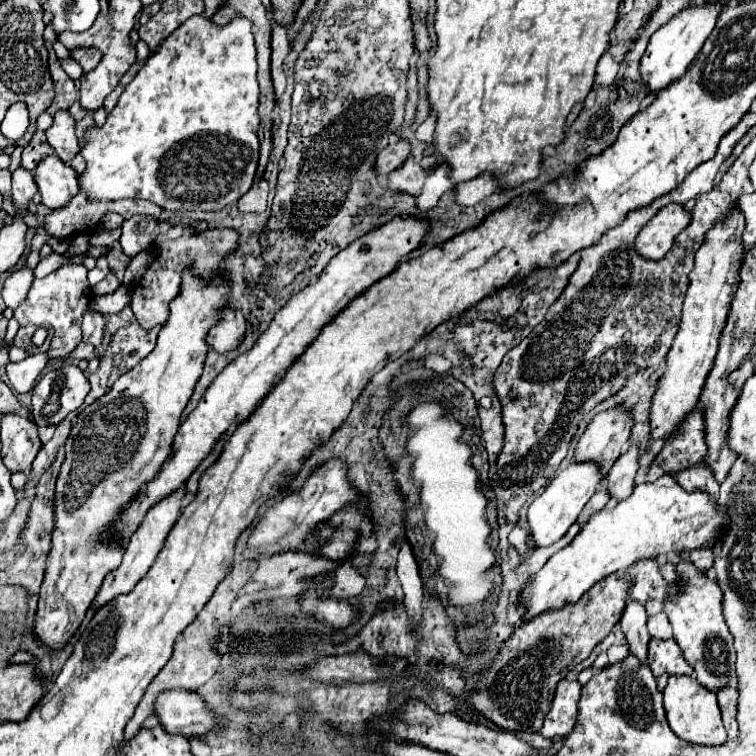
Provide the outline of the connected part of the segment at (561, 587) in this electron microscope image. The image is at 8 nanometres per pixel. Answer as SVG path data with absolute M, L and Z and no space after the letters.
M663 475L653 483L643 483L623 501L613 501L597 511L581 529L581 533L527 583L519 607L525 609L525 619L537 617L543 611L563 607L565 603L583 597L589 587L607 575L627 571L643 557L659 557L701 547L713 547L721 531L729 525L727 511L713 505L703 491L687 493L677 485L673 475Z

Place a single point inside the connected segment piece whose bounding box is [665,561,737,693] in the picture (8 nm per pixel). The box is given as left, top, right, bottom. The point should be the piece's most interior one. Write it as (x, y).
(698, 625)

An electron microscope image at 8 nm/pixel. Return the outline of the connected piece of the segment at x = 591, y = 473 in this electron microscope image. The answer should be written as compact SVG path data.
M571 461L567 469L557 473L551 479L551 483L545 487L545 491L529 505L527 519L529 519L529 527L531 527L535 545L549 547L557 539L561 539L567 533L567 529L577 521L581 509L587 505L587 501L593 497L593 493L599 489L603 479L605 479L605 475L601 473L601 469L595 461L583 461L583 463Z

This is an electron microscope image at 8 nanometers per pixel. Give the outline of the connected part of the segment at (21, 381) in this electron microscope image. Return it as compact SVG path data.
M35 353L35 355L29 355L27 359L19 361L19 363L7 363L5 369L7 369L7 377L13 385L13 389L17 393L27 393L33 389L37 377L41 375L41 371L47 367L47 361L49 361L49 355L47 353Z

